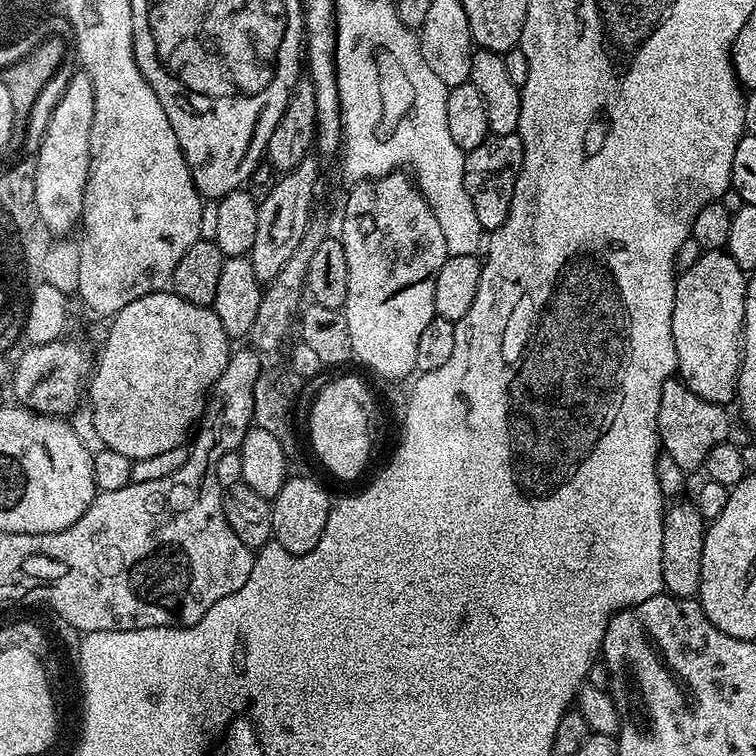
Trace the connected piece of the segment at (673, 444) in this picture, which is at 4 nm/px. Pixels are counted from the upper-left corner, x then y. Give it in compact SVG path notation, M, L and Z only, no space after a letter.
M673 378L662 386L662 398L658 402L658 422L656 433L660 435L660 447L678 466L682 466L685 474L703 469L706 454L714 450L714 446L725 443L729 439L730 425L724 413L723 404L706 402L706 398L698 398L694 390L690 390L683 380Z

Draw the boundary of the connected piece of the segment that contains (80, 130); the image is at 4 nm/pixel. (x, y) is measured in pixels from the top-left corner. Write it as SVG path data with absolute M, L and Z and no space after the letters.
M83 70L73 71L70 82L66 86L66 94L62 94L62 102L54 106L50 126L46 126L42 146L37 149L34 195L39 196L40 211L44 214L44 220L48 220L52 228L66 228L72 220L80 224L84 215L84 191L90 170L90 126L94 126L96 86L93 82L93 77L88 76Z

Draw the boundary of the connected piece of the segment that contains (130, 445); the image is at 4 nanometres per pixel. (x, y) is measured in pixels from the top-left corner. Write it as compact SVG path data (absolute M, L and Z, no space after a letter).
M171 290L146 294L146 298L138 298L138 302L130 302L130 306L122 306L122 310L111 317L108 328L108 337L104 340L104 349L98 352L98 359L94 364L94 371L90 376L90 383L86 388L86 400L92 403L92 424L96 427L96 436L99 443L110 450L118 450L118 454L126 454L130 461L150 458L154 454L163 454L165 450L174 450L185 443L186 437L193 431L194 425L204 413L204 402L208 392L214 386L218 374L226 370L226 362L230 355L230 338L226 330L222 330L222 322L218 322L218 314L211 308L194 306L186 302L181 296Z

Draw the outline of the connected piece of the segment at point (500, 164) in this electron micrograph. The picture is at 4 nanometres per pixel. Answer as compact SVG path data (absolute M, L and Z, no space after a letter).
M516 132L493 136L491 134L482 142L482 146L474 146L464 158L464 185L466 194L470 194L470 202L474 202L474 214L484 227L485 233L495 232L510 214L510 202L514 198L514 186L518 182L518 174L522 166L522 142Z

